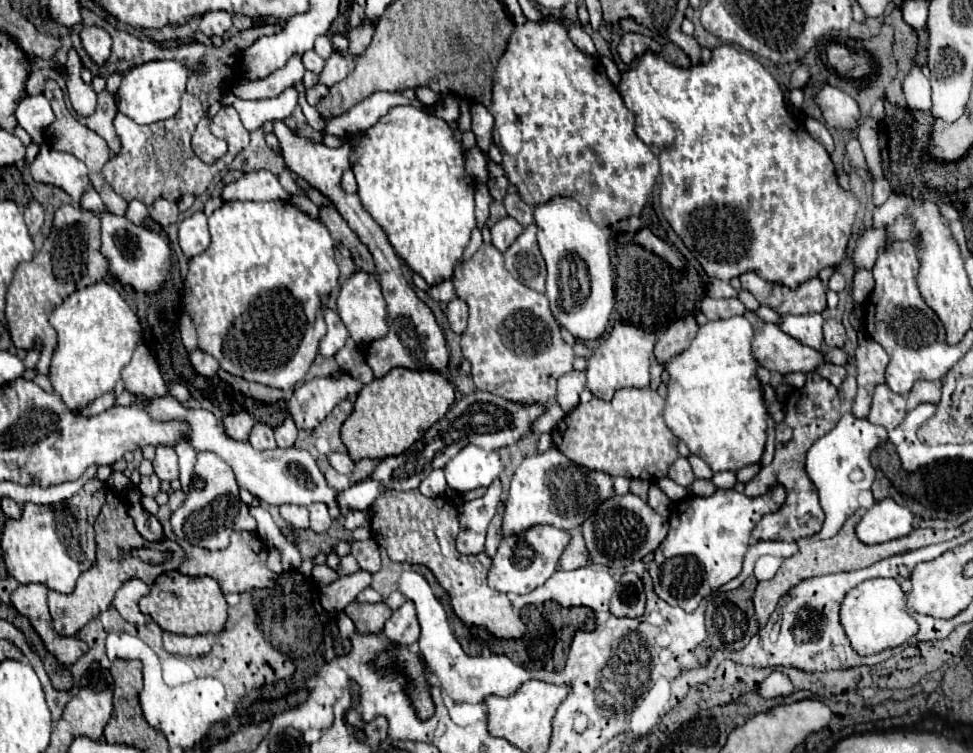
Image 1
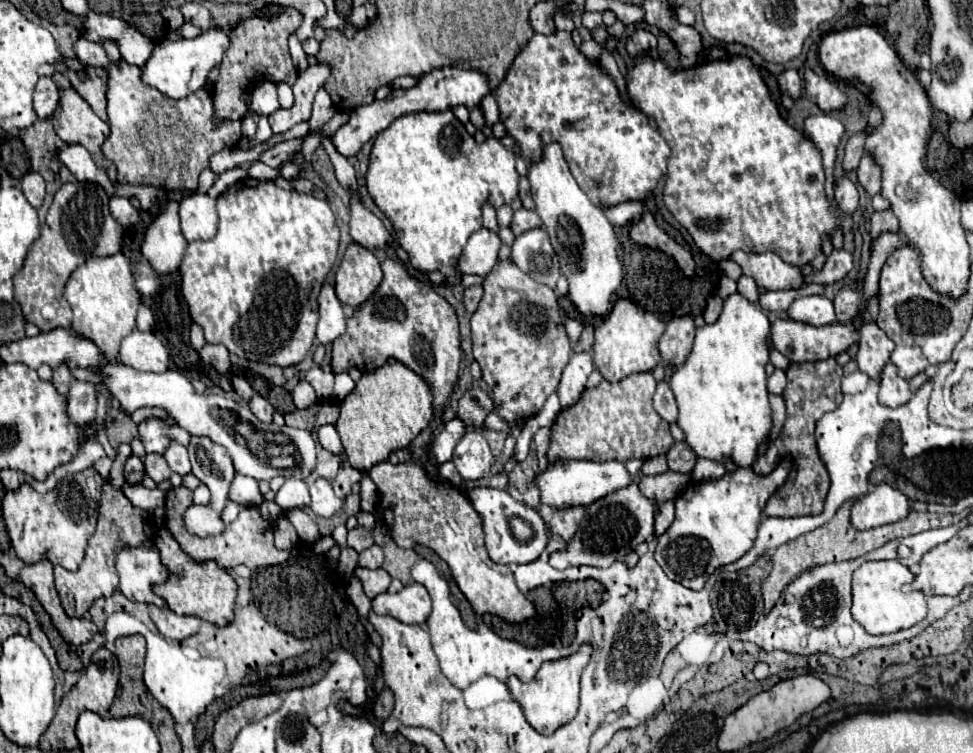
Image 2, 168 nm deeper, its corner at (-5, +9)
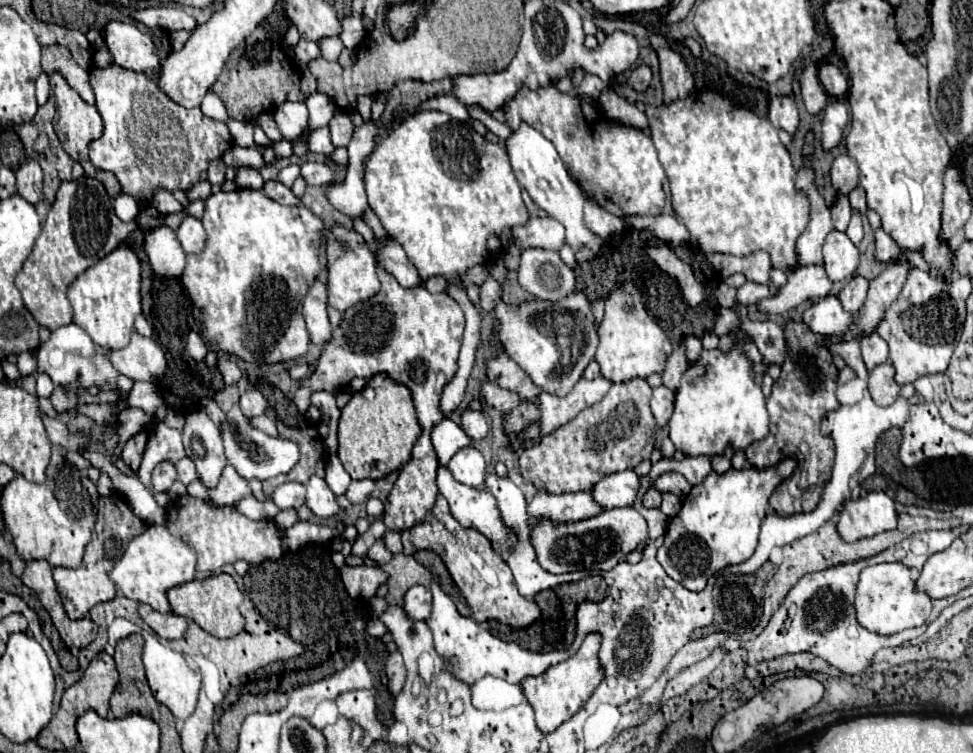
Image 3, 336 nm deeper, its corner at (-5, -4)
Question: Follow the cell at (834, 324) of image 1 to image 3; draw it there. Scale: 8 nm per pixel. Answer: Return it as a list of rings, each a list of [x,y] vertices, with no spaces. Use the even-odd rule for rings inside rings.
[[[852,276],[838,294],[838,298],[848,312],[858,312],[860,306],[864,304],[866,292],[868,292],[868,280],[862,276]]]

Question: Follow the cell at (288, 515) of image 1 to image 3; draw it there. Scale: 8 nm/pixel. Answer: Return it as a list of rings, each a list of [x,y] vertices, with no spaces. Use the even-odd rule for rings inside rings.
[[[284,482],[274,490],[274,504],[284,510],[284,508],[300,508],[304,504],[304,490],[306,486],[300,482]]]

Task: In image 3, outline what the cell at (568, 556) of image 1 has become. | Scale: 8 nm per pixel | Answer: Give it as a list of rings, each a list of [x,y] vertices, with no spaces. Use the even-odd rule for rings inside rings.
[[[540,492],[528,502],[528,514],[534,518],[552,518],[554,522],[578,522],[602,512],[592,492],[574,494],[548,494]]]

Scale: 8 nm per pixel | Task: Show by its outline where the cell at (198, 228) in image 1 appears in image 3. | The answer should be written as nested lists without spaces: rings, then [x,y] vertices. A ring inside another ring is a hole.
[[[186,216],[182,220],[176,236],[178,236],[178,242],[186,254],[200,252],[204,248],[204,242],[206,242],[206,232],[202,228],[202,222],[198,218],[192,218],[192,216]]]

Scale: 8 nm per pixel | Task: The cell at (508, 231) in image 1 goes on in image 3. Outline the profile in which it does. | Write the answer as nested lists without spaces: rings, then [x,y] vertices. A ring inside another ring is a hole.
[[[532,218],[528,224],[512,228],[512,238],[518,248],[560,250],[564,246],[564,226],[554,218]]]

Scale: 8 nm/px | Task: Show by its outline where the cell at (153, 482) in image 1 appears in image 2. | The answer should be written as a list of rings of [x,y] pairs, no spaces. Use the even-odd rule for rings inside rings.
[[[146,455],[144,457],[144,467],[146,467],[146,475],[150,479],[154,479],[154,483],[162,483],[164,479],[170,477],[170,469],[168,469],[168,463],[164,461],[162,455]]]

